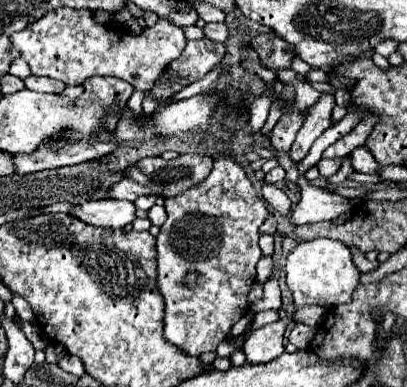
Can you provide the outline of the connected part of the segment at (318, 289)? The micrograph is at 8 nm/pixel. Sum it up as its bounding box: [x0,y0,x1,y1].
[285,239,361,309]

